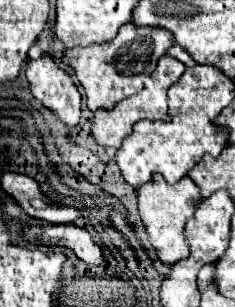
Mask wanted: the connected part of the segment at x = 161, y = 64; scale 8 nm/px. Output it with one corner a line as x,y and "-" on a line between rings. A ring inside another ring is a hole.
162,57
158,61
156,69
146,79
144,89
140,93
122,99
110,113
106,113
106,111
94,113
94,123
92,123
92,137
94,137
94,141
98,145
102,145
102,147
118,149
118,145
122,145
124,137
130,135
130,129
134,127
136,121
140,121
140,119
160,119
160,121
164,121
164,117
166,117
166,91
168,91
170,85
174,85
180,79
184,69
186,67
178,59

